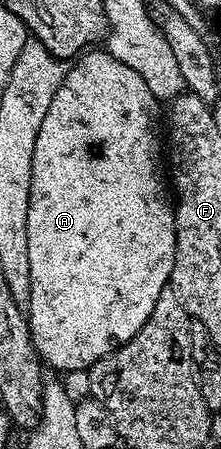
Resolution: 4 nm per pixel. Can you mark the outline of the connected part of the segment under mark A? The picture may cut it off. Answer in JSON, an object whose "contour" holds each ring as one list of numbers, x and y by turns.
{"contour":[[91,49,86,53,80,54,67,67,67,76,61,81,61,85,57,89,57,93,53,93,53,101,49,101,49,113,45,113,45,121,41,121,41,133,37,133,37,141,33,149,33,157,31,158,31,184,29,185,29,277,31,278,31,297,29,300,29,308,25,318,31,329,31,344,35,347,35,353,40,360,48,368,56,367,59,373,66,373,71,370,86,371,96,363,105,358,106,355,112,355,118,349,123,347,130,339,137,337,137,333,141,329,141,325,145,325,145,321,149,321,149,313,153,313,153,305,157,305,157,297,167,288,171,282,171,274,173,273,173,261,175,260,175,246,177,245,177,237,175,236,175,208,173,206,172,196,169,194,169,187,163,184,163,175,165,179,165,167,159,164,159,143,161,147,161,127,159,131,159,119,155,114,159,111,160,104,153,97,153,93,149,89,149,85,145,85,145,81,136,71,129,69,129,65,121,65,121,61,117,61,117,57,113,57,106,49]]}

